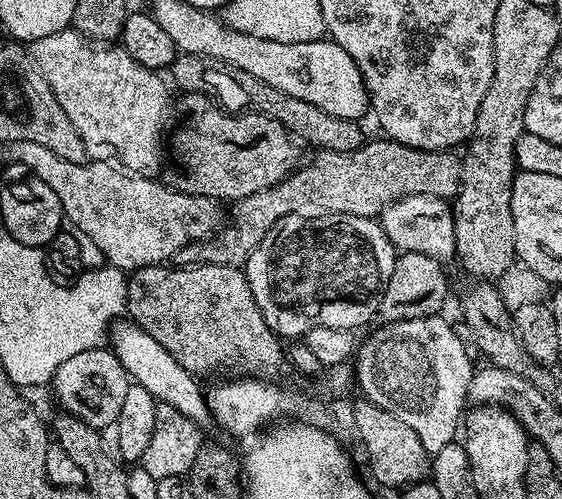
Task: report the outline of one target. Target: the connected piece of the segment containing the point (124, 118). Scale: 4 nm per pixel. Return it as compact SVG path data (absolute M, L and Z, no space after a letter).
M70 27L32 42L31 56L94 162L116 163L133 175L156 174L153 172L161 165L161 128L169 105L164 83L154 70L135 63L124 47L92 49L88 44L92 45Z

